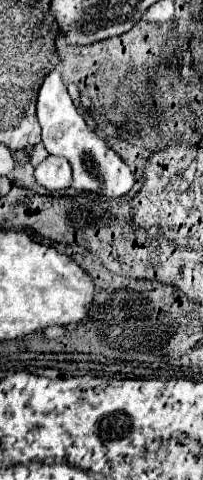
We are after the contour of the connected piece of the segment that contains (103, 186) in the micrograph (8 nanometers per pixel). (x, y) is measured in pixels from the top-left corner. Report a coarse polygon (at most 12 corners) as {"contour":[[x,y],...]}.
{"contour":[[59,71],[37,97],[45,149],[73,167],[73,189],[121,197],[131,169],[89,131]]}

